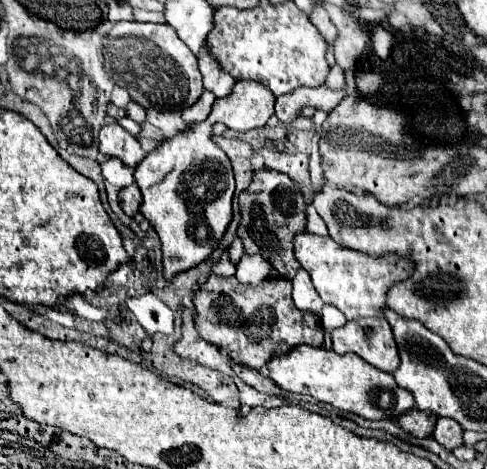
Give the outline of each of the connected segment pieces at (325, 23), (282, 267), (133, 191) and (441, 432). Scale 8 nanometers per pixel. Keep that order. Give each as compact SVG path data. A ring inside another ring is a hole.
M315 6L313 14L311 14L311 22L313 26L321 32L321 36L327 40L327 44L333 44L335 38L337 38L337 28L335 24L329 20L327 12L321 8L321 6Z
M267 168L255 172L251 186L239 194L239 208L241 208L241 226L237 234L245 246L245 252L265 256L285 280L293 280L297 270L301 268L293 252L293 238L295 234L305 232L307 224L305 214L307 204L299 184L291 182L291 178L287 178L287 174L283 172Z
M131 184L131 186L123 188L123 190L119 192L119 202L121 202L121 208L123 208L123 212L125 212L127 216L135 216L135 214L139 212L141 202L143 202L139 186L137 186L137 184Z
M439 418L433 438L447 450L453 450L463 444L463 428L453 418Z

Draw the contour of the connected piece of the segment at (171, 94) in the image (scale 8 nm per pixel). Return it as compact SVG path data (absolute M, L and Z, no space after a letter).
M117 22L103 38L105 72L109 78L127 88L133 102L143 108L181 112L197 102L203 94L197 56L179 42L179 36L167 24Z

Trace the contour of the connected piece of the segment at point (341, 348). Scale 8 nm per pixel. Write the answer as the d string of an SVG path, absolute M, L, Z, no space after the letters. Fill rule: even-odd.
M359 318L331 332L337 354L353 352L383 372L395 372L399 366L397 344L385 318Z

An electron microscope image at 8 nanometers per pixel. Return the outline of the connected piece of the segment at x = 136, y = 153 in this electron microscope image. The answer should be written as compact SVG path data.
M117 122L105 124L101 134L101 144L99 150L107 156L119 158L123 164L127 164L129 168L135 168L143 158L145 158L145 150L141 148L139 140L135 136L131 136L127 130L123 130Z

